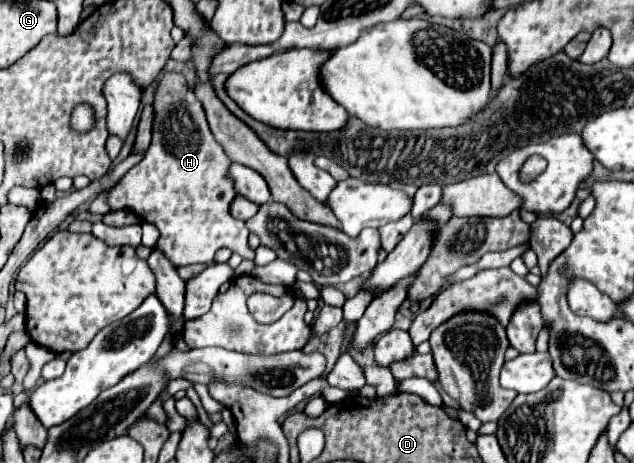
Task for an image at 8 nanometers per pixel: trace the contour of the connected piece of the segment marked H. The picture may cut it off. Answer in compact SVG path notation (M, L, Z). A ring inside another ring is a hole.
M162 73L154 97L154 133L146 157L132 167L120 183L108 191L110 211L132 209L140 219L158 227L160 249L174 265L208 263L222 247L254 261L248 245L248 227L230 215L230 203L238 195L230 177L230 157L214 139L202 103L186 87L180 73Z

